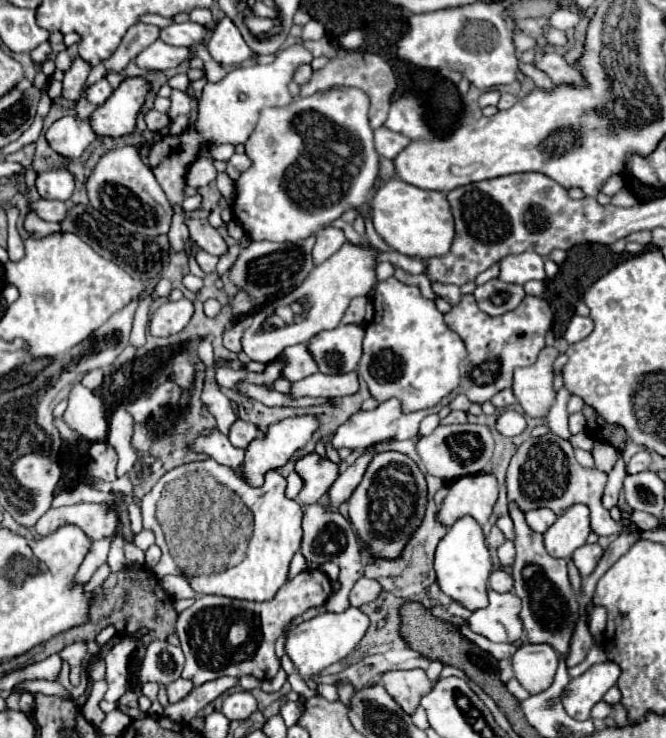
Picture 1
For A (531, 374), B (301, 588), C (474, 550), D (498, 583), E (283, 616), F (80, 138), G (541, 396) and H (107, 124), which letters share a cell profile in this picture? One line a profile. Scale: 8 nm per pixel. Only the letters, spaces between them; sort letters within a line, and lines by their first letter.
A G
B E
C
D
F
H

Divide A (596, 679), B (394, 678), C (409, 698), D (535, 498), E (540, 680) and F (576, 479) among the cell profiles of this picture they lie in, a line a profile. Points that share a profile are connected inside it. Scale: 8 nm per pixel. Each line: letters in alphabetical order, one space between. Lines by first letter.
A
B C
D F
E

